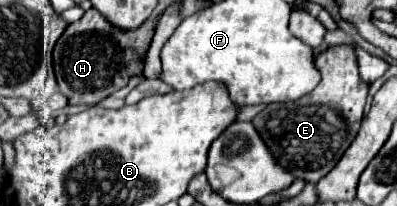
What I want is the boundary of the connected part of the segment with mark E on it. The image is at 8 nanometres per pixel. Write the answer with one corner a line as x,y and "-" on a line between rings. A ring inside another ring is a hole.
338,44
318,52
316,66
322,74
322,82
304,98
282,104
268,104
252,124
264,138
274,158
290,168
296,178
316,184
324,178
342,158
360,130
364,104
370,82
364,82
358,72
354,46

